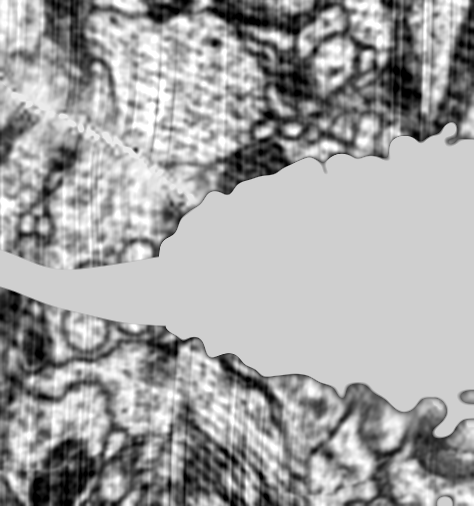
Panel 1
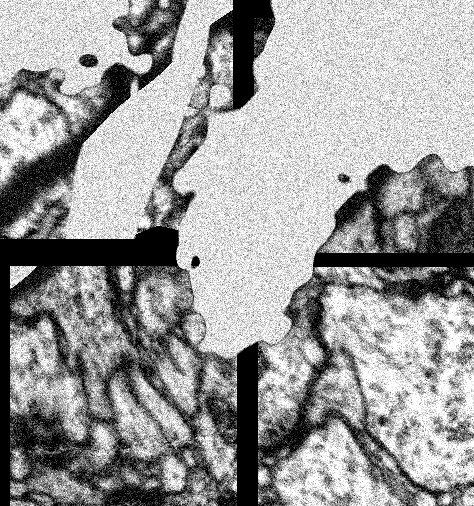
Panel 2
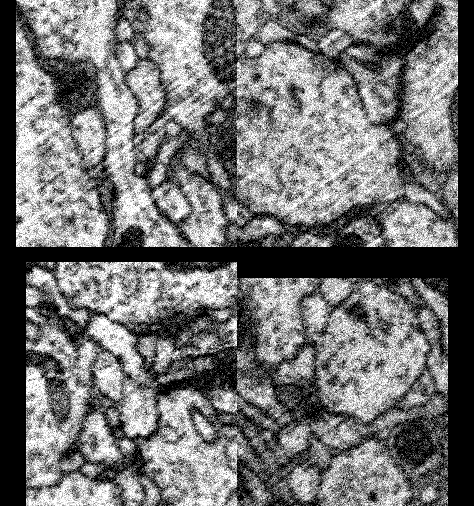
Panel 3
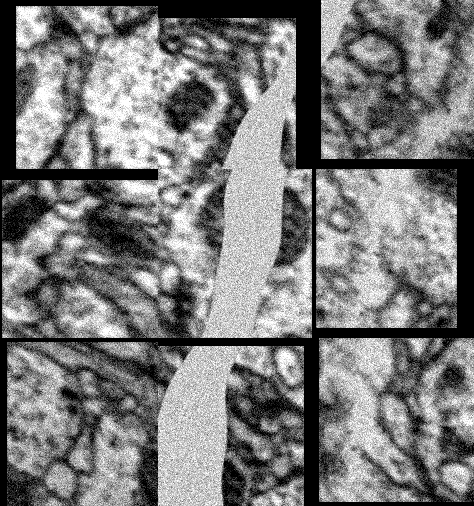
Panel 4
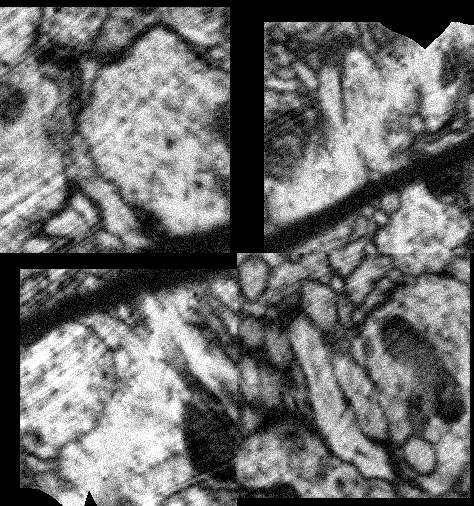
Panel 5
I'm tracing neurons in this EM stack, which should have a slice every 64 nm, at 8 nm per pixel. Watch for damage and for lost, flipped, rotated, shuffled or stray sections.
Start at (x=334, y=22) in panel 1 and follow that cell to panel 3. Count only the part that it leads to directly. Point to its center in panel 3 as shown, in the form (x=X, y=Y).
(x=204, y=228)

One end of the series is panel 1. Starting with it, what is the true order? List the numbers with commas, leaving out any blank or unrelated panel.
1, 2, 3, 4, 5

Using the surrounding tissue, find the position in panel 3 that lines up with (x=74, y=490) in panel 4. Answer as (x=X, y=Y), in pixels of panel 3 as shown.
(x=320, y=282)

